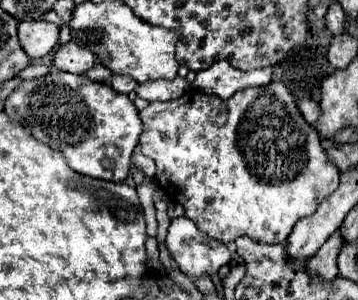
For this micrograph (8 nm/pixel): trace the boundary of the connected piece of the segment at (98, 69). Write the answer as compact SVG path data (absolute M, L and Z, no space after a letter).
M102 64L96 65L97 66L93 67L84 74L86 78L94 82L99 82L99 80L100 82L102 82L107 78L107 76L109 77L112 74L112 72L107 67L104 67Z

